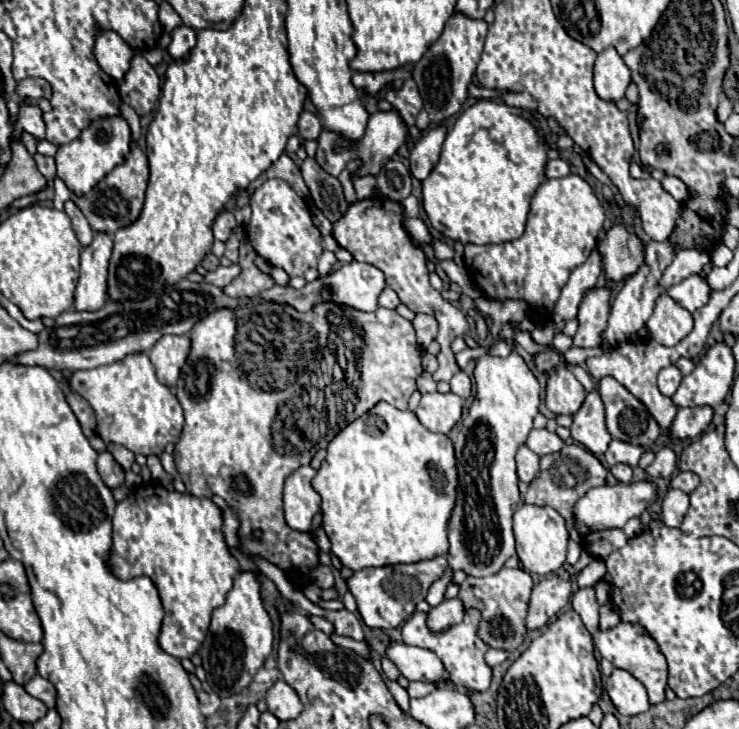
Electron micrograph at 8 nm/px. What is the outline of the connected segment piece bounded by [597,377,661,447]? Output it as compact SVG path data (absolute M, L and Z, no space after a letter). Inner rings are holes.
M603 377L597 383L597 391L603 399L607 413L607 429L613 437L633 445L649 447L661 433L645 405L631 395L613 377Z

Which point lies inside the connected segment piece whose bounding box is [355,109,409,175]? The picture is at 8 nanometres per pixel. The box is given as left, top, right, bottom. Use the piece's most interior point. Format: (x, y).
(386, 132)

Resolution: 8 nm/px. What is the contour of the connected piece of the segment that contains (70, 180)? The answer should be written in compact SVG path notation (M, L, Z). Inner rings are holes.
M109 115L109 117L99 117L93 119L81 135L57 149L55 161L57 161L57 177L65 181L65 185L75 193L75 195L85 195L91 187L95 187L113 167L121 165L127 161L129 151L131 151L131 129L127 119L121 115Z

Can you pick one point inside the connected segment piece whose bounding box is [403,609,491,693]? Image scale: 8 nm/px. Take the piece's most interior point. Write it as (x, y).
(462, 651)

